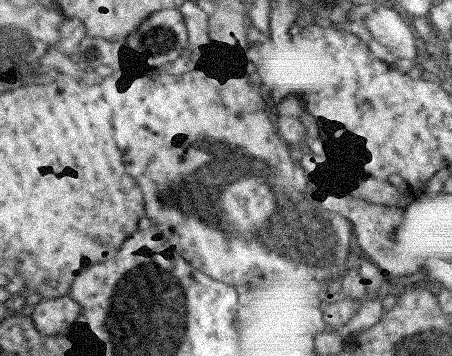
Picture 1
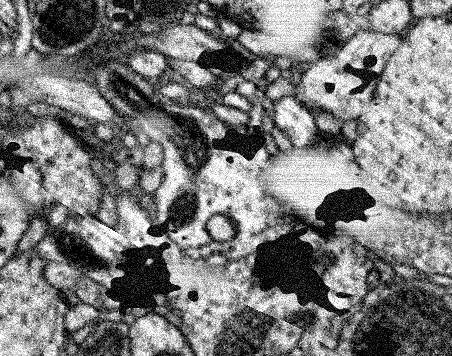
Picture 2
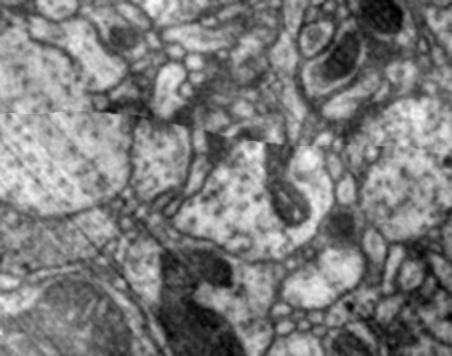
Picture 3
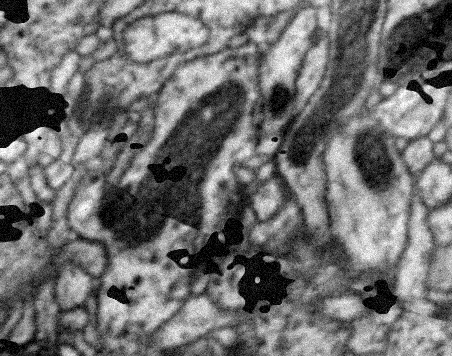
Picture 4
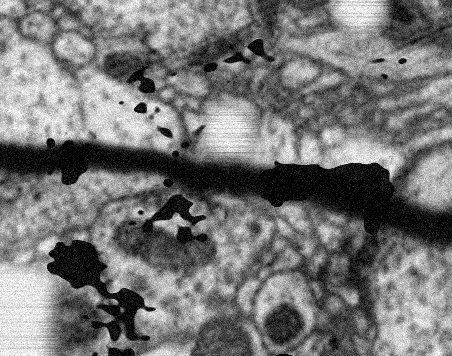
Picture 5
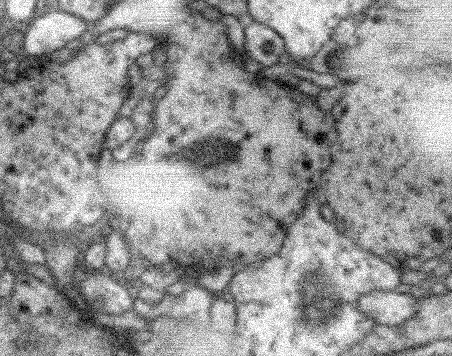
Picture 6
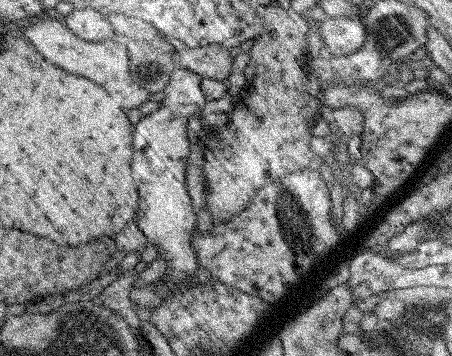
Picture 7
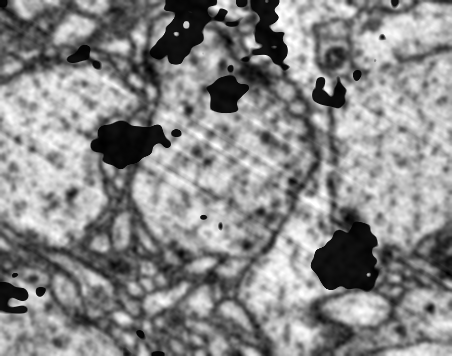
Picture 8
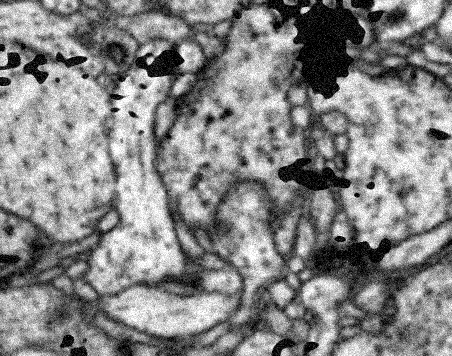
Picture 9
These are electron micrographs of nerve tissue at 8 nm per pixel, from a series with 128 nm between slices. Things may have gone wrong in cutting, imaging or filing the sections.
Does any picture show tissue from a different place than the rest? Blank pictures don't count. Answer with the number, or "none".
4

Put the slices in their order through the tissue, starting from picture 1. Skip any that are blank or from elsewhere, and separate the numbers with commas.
1, 6, 8, 9, 7, 3, 2, 5

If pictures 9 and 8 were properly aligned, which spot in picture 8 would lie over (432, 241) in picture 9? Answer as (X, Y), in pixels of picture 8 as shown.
(19, 241)

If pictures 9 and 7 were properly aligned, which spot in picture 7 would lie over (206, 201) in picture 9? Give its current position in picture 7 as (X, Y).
(235, 230)

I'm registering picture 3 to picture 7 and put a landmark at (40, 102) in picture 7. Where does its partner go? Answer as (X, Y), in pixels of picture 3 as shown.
(3, 80)

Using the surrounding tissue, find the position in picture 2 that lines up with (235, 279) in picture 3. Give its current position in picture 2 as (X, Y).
(249, 286)

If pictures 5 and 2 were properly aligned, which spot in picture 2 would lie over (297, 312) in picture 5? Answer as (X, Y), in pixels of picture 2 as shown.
(146, 350)

